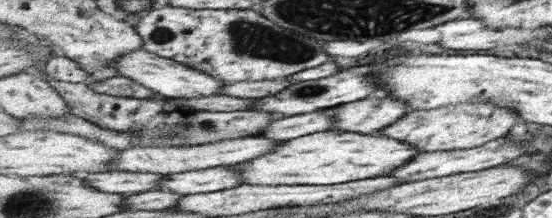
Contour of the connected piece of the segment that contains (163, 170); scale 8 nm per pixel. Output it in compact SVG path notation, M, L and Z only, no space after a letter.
M262 135L242 137L237 139L226 139L205 145L192 146L134 146L118 152L110 170L130 172L154 172L158 174L178 174L191 170L202 170L217 166L234 166L242 164L254 158L260 158L262 154L268 154L276 150L284 141L272 140Z

